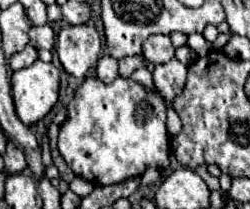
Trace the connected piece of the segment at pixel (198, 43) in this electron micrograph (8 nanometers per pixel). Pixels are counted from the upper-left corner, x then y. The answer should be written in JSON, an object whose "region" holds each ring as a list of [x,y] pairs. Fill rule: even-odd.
{"region":[[[193,33],[187,37],[187,45],[201,57],[201,55],[207,55],[209,49],[211,49],[211,43],[205,41],[205,37],[201,33]]]}

